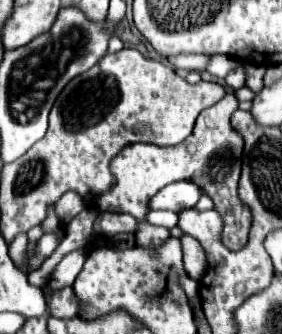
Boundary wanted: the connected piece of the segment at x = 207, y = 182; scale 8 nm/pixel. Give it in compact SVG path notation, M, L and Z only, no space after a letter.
M228 92L220 102L200 112L194 132L188 140L184 140L184 144L178 144L176 148L160 148L154 144L142 144L142 142L124 146L110 162L110 172L114 176L112 188L96 196L98 210L132 214L138 220L138 228L134 232L136 246L150 248L150 246L162 244L170 237L168 229L152 226L150 222L146 222L152 196L172 182L192 180L214 200L214 206L224 218L222 244L228 250L244 248L248 242L248 232L252 228L252 212L238 198L238 180L240 180L244 140L238 134L238 130L230 124L230 118L236 110L238 110L238 98L232 92Z

